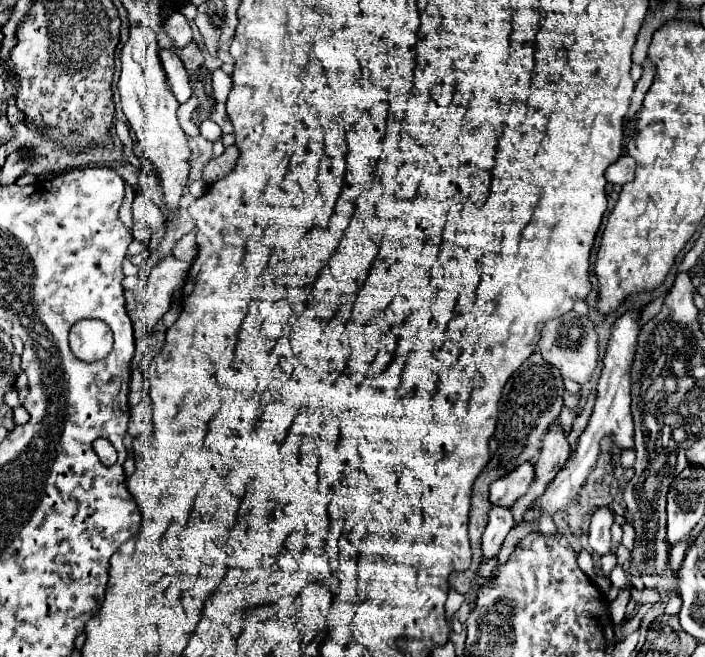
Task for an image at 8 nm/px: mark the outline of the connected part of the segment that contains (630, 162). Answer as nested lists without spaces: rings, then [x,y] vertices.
[[[622,155],[618,161],[614,161],[614,163],[606,169],[606,181],[624,185],[624,183],[628,183],[628,181],[634,179],[634,169],[636,169],[634,159],[632,159],[630,155]]]

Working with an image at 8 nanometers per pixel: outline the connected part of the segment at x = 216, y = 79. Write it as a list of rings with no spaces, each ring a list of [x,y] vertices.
[[[216,69],[212,71],[212,87],[214,87],[214,97],[218,103],[224,103],[228,93],[230,93],[230,87],[232,87],[232,79],[228,73],[224,73],[222,69]]]

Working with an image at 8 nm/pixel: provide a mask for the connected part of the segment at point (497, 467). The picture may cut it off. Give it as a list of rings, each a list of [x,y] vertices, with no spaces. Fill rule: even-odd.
[[[538,351],[534,355],[530,355],[506,383],[502,399],[500,399],[500,411],[498,411],[500,415],[498,415],[498,427],[496,427],[498,451],[494,453],[490,463],[484,467],[484,471],[478,475],[478,479],[474,481],[474,489],[472,489],[472,507],[470,507],[470,523],[468,523],[468,537],[470,537],[470,545],[472,545],[472,563],[466,571],[450,575],[450,579],[448,579],[450,589],[454,589],[462,595],[468,595],[468,591],[478,575],[480,557],[482,557],[480,537],[486,527],[488,511],[492,507],[488,501],[488,487],[492,481],[496,481],[502,475],[510,473],[512,469],[516,469],[520,463],[532,461],[538,455],[546,427],[550,427],[560,415],[562,393],[564,393],[564,383],[562,383],[560,371],[546,365],[546,361],[542,359],[542,355],[538,355]]]

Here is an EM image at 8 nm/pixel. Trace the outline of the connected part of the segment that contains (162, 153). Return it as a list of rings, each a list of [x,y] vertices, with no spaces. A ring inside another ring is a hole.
[[[130,27],[130,41],[124,45],[120,61],[122,75],[118,81],[118,89],[122,95],[122,111],[134,129],[138,147],[156,171],[166,209],[170,211],[170,215],[176,215],[180,209],[182,191],[188,181],[192,151],[188,147],[186,133],[182,131],[176,117],[176,109],[180,103],[174,99],[174,95],[170,95],[166,75],[160,67],[154,31],[146,27]]]

